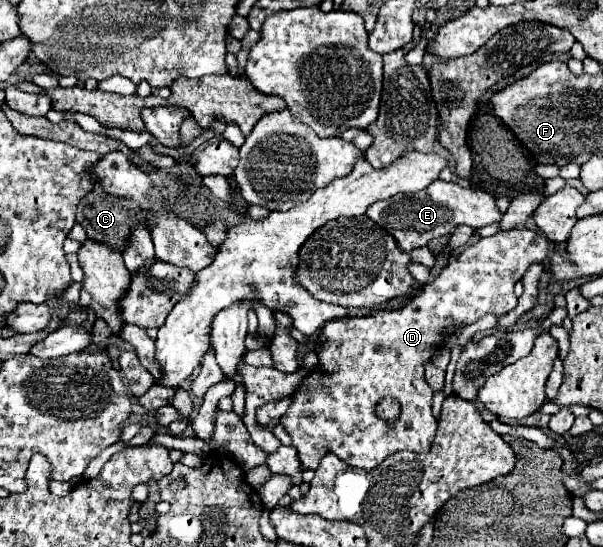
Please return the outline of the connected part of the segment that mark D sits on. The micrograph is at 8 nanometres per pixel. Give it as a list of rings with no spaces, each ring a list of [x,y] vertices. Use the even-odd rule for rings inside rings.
[[[514,228],[510,232],[498,232],[490,238],[480,238],[472,246],[464,248],[464,252],[456,260],[450,260],[436,280],[424,284],[422,292],[414,296],[404,308],[378,312],[372,316],[346,316],[328,322],[322,328],[316,346],[320,360],[318,366],[298,386],[290,410],[280,418],[280,424],[284,424],[286,432],[292,438],[292,446],[298,448],[302,466],[316,470],[322,456],[326,452],[334,452],[350,466],[372,470],[394,452],[428,452],[434,442],[438,420],[432,414],[434,392],[424,378],[424,364],[436,350],[442,348],[442,342],[450,330],[450,322],[456,320],[472,324],[486,314],[502,316],[512,310],[518,302],[514,296],[514,284],[526,274],[530,264],[544,262],[546,254],[548,238],[534,230]],[[382,398],[394,398],[400,404],[400,416],[394,420],[394,424],[388,424],[376,414],[376,404]]]

